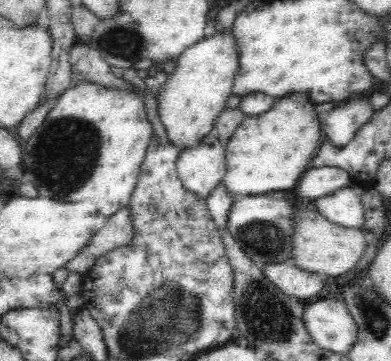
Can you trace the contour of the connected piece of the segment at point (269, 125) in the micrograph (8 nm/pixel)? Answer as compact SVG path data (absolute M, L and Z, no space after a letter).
M292 94L284 96L284 98L277 98L276 102L272 104L272 108L268 109L268 112L263 112L258 116L247 116L242 120L242 124L236 128L236 131L232 134L230 141L226 144L225 147L225 158L227 161L227 172L222 179L224 186L228 189L228 193L236 198L247 198L248 196L257 196L260 194L270 194L270 192L282 192L282 190L294 190L296 184L298 184L304 172L307 172L311 167L311 161L316 156L318 148L320 148L320 138L321 138L321 126L320 121L318 121L318 115L315 110L315 105L307 96L303 94Z

